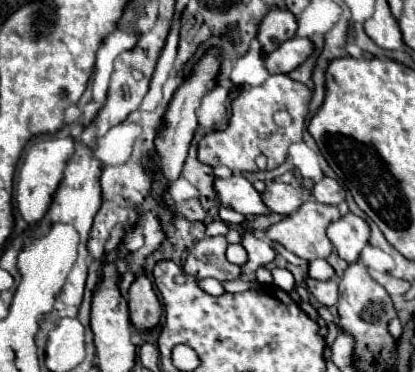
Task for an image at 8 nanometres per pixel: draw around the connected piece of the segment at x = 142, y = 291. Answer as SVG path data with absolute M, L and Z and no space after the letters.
M145 273L137 275L129 287L129 313L137 329L151 329L161 319L161 303Z

